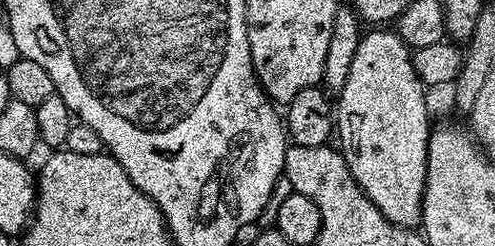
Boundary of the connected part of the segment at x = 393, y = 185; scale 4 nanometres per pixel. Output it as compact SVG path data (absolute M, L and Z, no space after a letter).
M374 27L363 32L362 42L352 55L352 71L348 71L348 83L336 97L336 141L342 157L352 171L352 179L376 203L380 215L393 225L414 229L422 223L422 200L426 190L428 167L428 143L432 132L430 109L426 106L427 86L414 70L412 50L397 32L386 27Z

